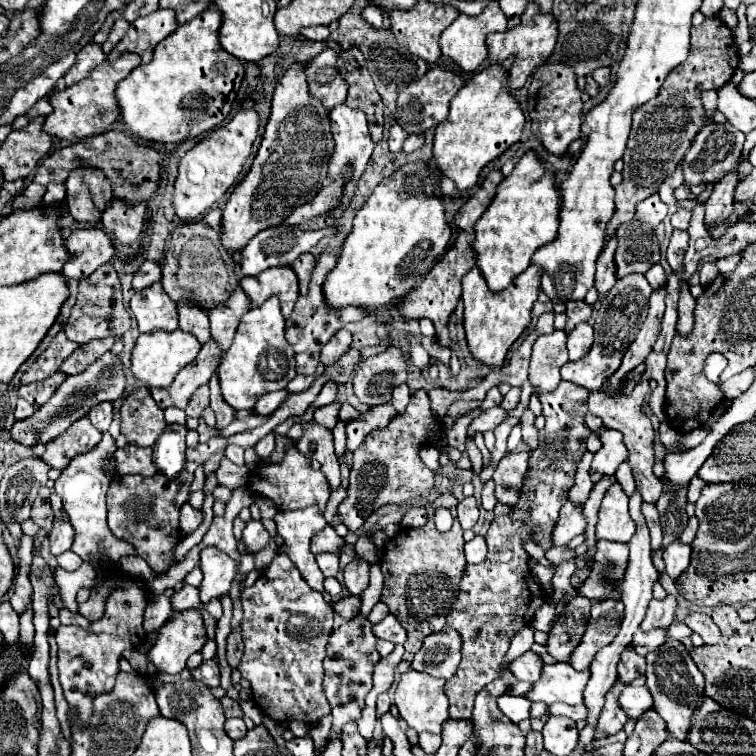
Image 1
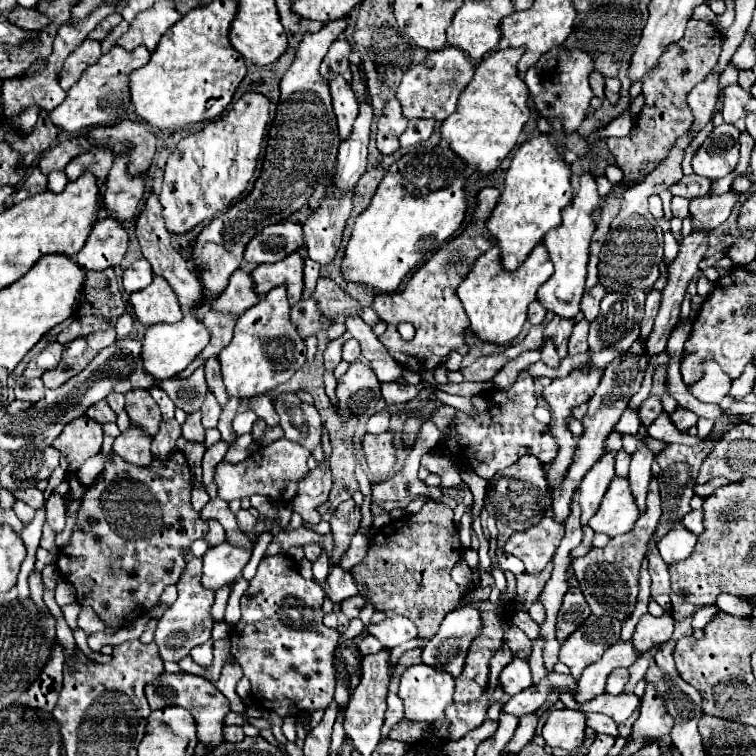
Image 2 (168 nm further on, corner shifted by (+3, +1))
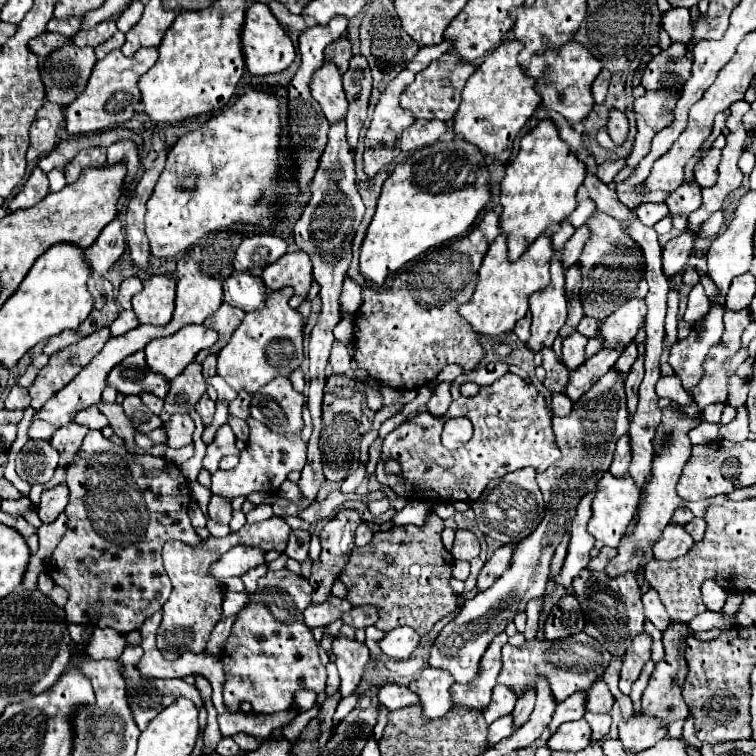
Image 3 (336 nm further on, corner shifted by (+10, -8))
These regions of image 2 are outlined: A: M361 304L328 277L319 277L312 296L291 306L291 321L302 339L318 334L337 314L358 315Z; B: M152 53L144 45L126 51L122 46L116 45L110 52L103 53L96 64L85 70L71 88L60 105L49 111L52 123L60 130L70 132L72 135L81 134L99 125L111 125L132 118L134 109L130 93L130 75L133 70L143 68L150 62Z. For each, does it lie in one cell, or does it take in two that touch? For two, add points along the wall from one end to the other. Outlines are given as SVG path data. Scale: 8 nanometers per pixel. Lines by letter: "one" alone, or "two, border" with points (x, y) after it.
A: one
B: one

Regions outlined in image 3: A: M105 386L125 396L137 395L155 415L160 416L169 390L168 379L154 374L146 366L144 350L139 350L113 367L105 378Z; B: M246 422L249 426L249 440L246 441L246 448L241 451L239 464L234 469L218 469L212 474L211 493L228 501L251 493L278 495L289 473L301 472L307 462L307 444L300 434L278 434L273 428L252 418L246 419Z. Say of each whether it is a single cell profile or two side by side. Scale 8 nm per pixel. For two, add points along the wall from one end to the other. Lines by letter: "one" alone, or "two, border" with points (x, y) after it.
A: two, border (140, 396), (143, 392), (149, 392), (163, 399)
B: one

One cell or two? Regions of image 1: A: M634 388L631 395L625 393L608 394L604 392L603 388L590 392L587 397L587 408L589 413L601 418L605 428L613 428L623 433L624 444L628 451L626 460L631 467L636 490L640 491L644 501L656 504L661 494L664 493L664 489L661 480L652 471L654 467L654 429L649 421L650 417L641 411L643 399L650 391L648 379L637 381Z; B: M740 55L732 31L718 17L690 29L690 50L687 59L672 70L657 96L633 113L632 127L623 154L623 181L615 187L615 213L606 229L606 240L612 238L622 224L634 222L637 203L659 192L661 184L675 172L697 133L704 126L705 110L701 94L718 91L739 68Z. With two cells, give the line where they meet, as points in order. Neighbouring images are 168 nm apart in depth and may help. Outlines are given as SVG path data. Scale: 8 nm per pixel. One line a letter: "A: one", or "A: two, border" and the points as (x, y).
A: one
B: one

